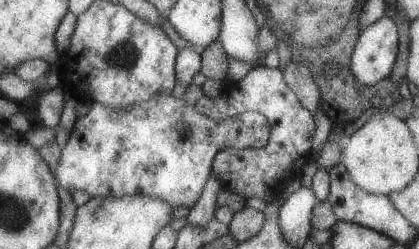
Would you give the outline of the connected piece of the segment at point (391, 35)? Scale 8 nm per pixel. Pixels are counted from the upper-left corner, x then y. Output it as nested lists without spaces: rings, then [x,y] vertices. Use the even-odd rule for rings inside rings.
[[[384,16],[365,28],[358,37],[351,56],[351,71],[361,85],[375,85],[390,78],[398,58],[398,28],[394,19]]]

